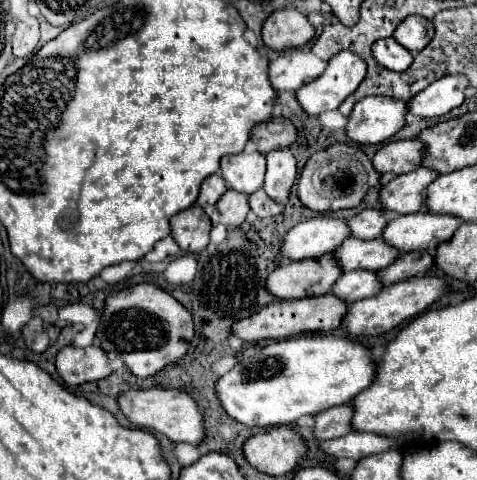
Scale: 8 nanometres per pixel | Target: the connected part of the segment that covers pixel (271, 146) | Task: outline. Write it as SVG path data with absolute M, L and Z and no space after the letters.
M272 118L252 130L252 142L260 154L290 148L296 142L296 128L286 118Z

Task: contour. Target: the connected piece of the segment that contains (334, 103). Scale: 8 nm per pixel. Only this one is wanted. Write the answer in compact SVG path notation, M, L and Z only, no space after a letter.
M342 50L330 58L322 76L298 90L298 102L310 116L336 110L360 86L364 76L366 62L354 52Z

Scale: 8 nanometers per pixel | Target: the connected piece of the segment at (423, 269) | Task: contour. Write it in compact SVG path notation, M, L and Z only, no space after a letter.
M418 250L418 252L408 252L404 256L400 256L394 264L390 264L388 268L380 270L378 276L382 278L384 284L392 284L392 282L400 282L412 276L420 276L426 274L434 264L434 256L428 250Z

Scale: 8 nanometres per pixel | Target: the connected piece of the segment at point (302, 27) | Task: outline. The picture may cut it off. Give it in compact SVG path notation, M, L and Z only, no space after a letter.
M276 10L262 28L264 44L272 50L300 48L314 38L314 26L300 10Z

